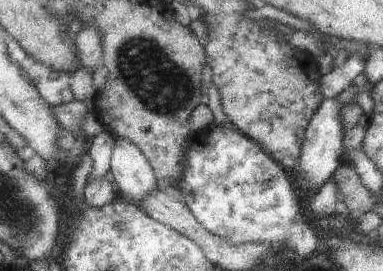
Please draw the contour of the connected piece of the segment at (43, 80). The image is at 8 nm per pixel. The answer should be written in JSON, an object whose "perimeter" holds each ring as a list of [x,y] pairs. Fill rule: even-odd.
{"perimeter":[[[38,62],[26,63],[26,76],[38,85],[42,96],[50,104],[68,104],[76,101],[76,94],[72,90],[71,73],[50,68],[48,64]]]}

